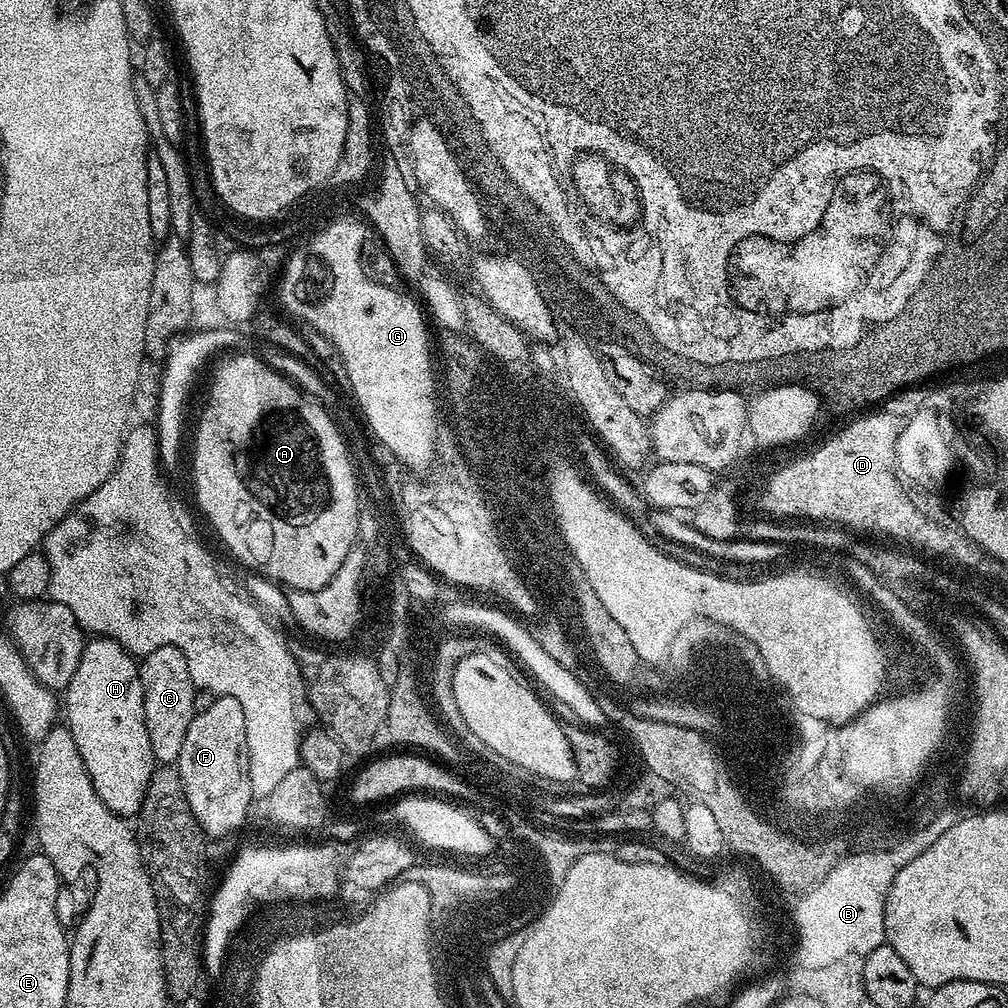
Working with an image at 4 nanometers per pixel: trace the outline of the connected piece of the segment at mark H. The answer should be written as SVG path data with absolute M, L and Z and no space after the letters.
M109 636L89 639L68 687L62 692L62 712L68 715L66 726L98 798L114 814L135 817L142 806L146 786L158 767L154 750L150 750L150 734L146 734L137 657Z

